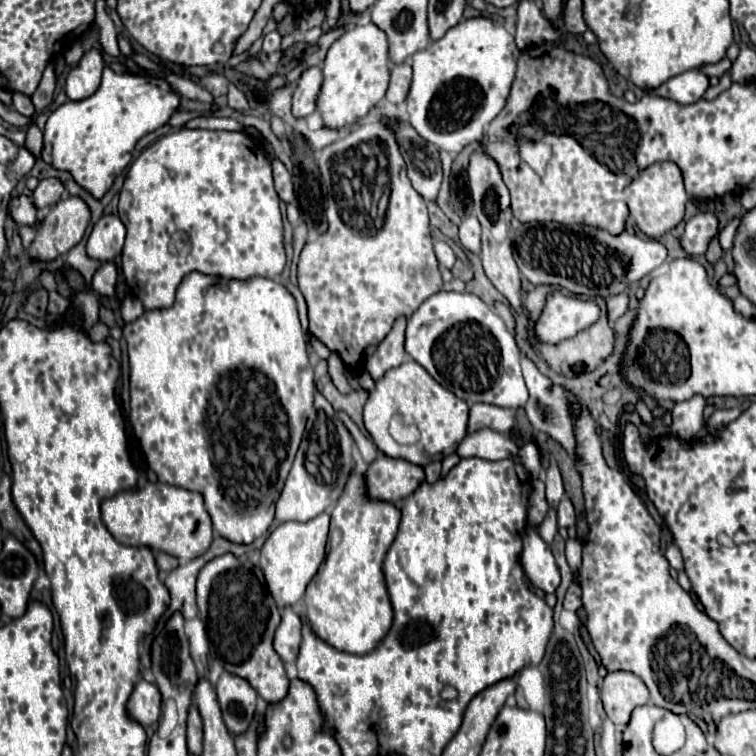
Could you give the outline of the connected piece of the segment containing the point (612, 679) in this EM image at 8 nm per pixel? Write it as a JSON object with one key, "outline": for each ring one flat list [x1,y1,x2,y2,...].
{"outline":[[609,672,601,686,603,708,613,724,627,726,631,712,649,702,649,690,633,672]]}

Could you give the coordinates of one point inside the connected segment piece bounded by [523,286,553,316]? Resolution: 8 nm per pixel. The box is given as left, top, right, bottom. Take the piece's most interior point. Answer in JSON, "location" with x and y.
{"location":[534,300]}

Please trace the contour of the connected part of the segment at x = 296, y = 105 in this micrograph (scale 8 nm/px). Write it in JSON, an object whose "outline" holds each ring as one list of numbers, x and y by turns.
{"outline":[[307,68,293,92,293,116,295,118,307,118,315,112,315,100,317,92,321,88,321,70,319,68]]}

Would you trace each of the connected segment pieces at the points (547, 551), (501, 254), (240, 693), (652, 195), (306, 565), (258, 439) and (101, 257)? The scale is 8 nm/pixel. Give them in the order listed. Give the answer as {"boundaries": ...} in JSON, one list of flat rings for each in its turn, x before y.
{"boundaries":[[[533,528,525,530,523,550,525,552,521,554,521,562,523,562,525,574,529,576,531,584,541,588,545,594,555,594,561,582,559,568,557,568,551,548]],[[479,150,471,156,469,188,471,188,471,196,473,196,473,212,479,218,479,224,483,228,481,260,483,260,485,274,493,282,493,286,511,302,511,306,515,310,523,310,521,308,521,276,519,276,517,264,515,264,513,254,511,254,511,238,509,238,509,234,511,234,509,188,505,186,505,182,501,178,499,164,489,154,485,154,483,150]],[[223,672,215,690,229,734,245,734,253,722,257,708,257,692,253,690,253,686,239,676,229,676,227,672]],[[657,162,639,172,639,176,625,188,625,200,637,228,649,238,661,238,671,232,685,218,687,192,683,186,683,172,675,162]],[[321,514,309,522,285,522,279,524,267,542,261,548,261,568,265,574,267,588,271,596,275,598,279,608,293,606,305,596,305,588,315,576,319,564,325,556,325,544,327,544,327,532,329,532,329,514]],[[191,272,185,276,185,280,177,288,177,300,173,308,163,310,151,310,145,312,135,322,125,324,123,336,127,340,127,352,129,352,129,364,131,364,131,414,129,422,133,426,133,432,137,440,143,446,145,458,149,468,157,474,159,482,179,486,191,492,199,492,205,500,205,508,213,520,213,528,217,534,227,538,235,544,251,544,255,538,263,536,275,516,275,502,281,496,285,478,291,470,291,464,295,460,297,448,303,438,305,420,309,416,309,408,313,408,313,392,315,392,315,374,307,358,307,344,305,334,299,322,297,304,293,294,279,282,269,278,253,278,253,280,217,280,211,284,213,276,201,276,199,272]],[[101,216,89,238,87,238,87,256,99,262,113,262,121,250,125,240,125,226,117,216]]]}

